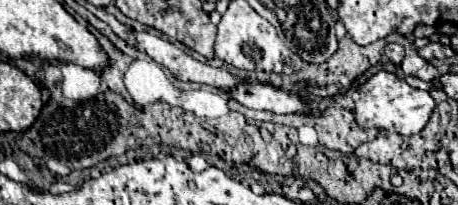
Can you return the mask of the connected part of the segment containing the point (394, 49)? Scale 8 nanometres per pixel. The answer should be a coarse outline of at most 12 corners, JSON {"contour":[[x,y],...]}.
{"contour":[[391,42],[385,46],[385,54],[399,66],[403,60],[403,46]]}

